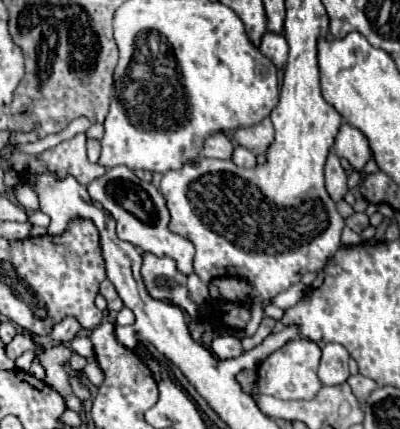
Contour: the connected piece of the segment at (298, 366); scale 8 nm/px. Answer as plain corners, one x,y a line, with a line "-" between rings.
297,338
287,342
283,348
275,350
263,364
257,368
257,380
261,394
269,394
281,400
311,400
315,392
323,386
317,376
317,366
321,358
321,348
307,338

